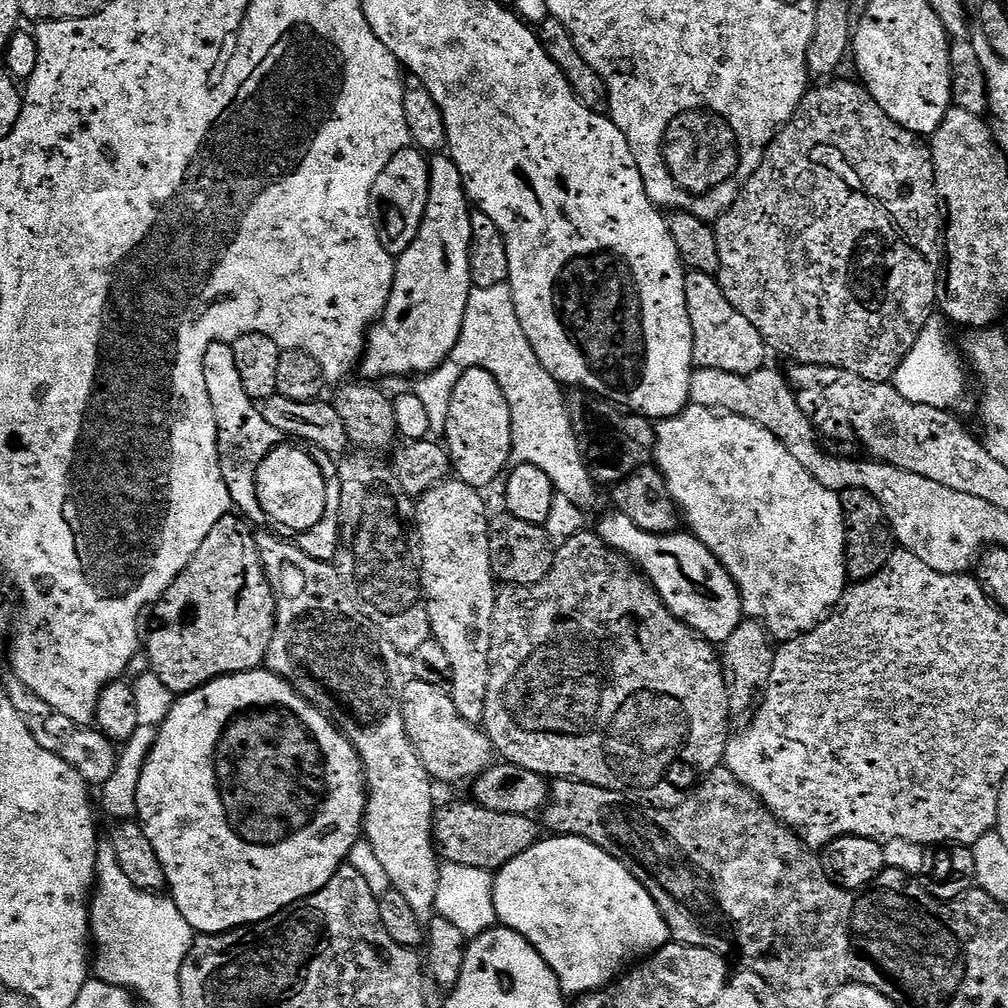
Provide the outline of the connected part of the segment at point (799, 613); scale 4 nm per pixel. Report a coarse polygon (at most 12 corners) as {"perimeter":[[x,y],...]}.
{"perimeter":[[655,425],[682,520],[777,641],[846,591],[844,515],[770,430]]}

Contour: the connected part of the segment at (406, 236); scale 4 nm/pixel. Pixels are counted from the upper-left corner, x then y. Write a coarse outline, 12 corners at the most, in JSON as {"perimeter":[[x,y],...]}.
{"perimeter":[[398,150],[370,190],[382,246],[398,258],[428,201],[429,157]]}

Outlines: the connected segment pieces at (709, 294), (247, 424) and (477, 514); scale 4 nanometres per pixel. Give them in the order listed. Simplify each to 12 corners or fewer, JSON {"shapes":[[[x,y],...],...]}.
{"shapes":[[[713,273],[684,293],[696,368],[745,376],[765,367],[762,334]],[[231,343],[210,345],[206,390],[233,505],[262,516],[256,471],[284,433],[242,390]],[[449,478],[415,501],[431,639],[479,725],[498,581],[490,511]]]}

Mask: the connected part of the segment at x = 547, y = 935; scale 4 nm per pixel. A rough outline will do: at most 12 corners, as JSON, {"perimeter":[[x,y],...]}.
{"perimeter":[[552,834],[495,873],[497,921],[565,993],[668,945],[618,858]]}

